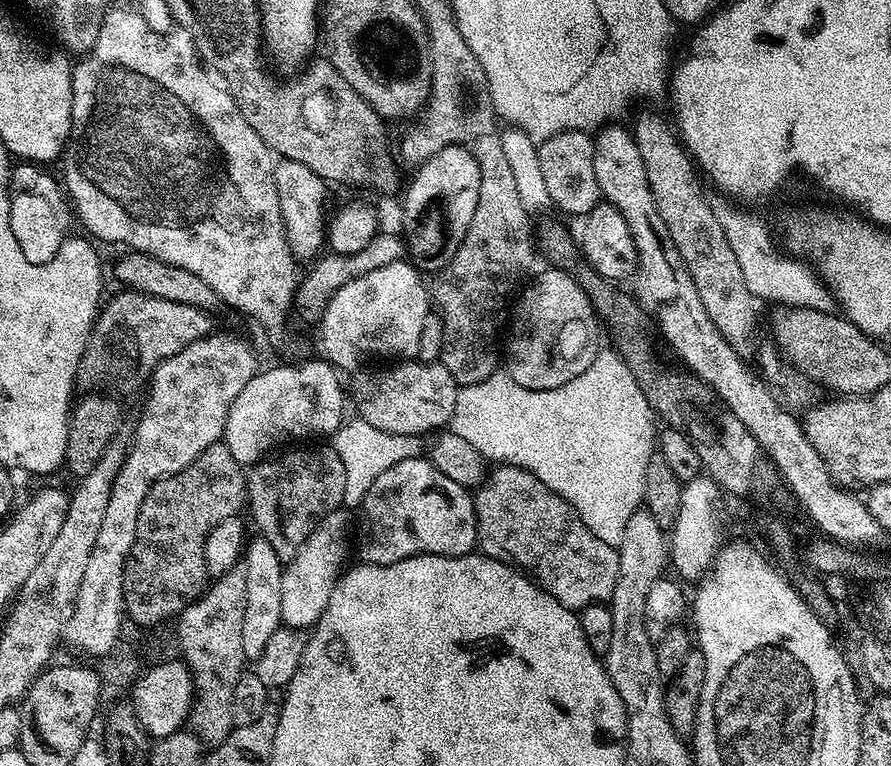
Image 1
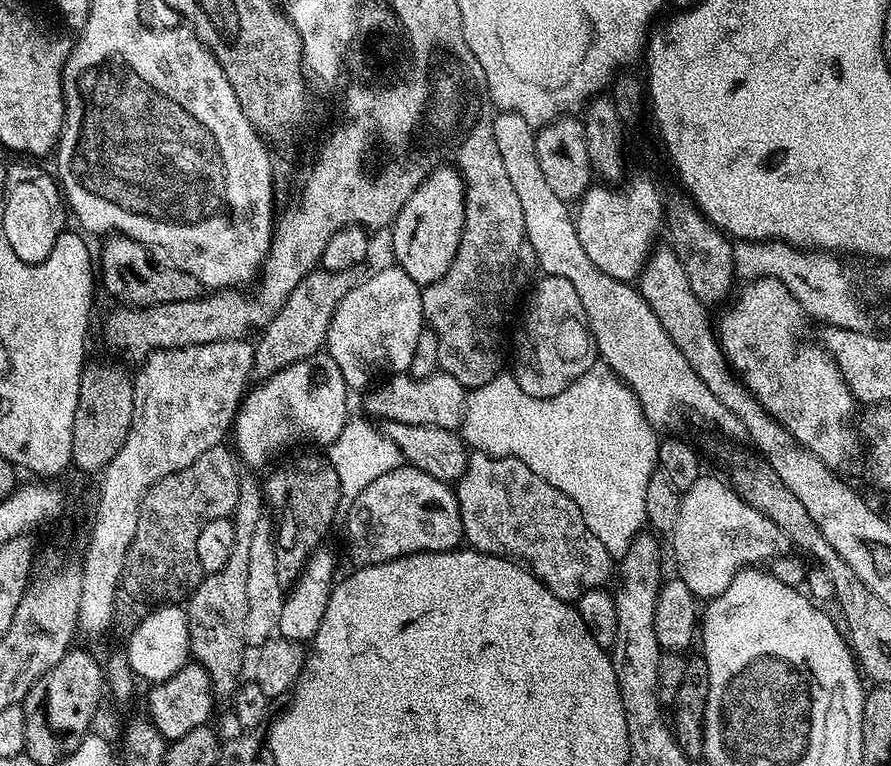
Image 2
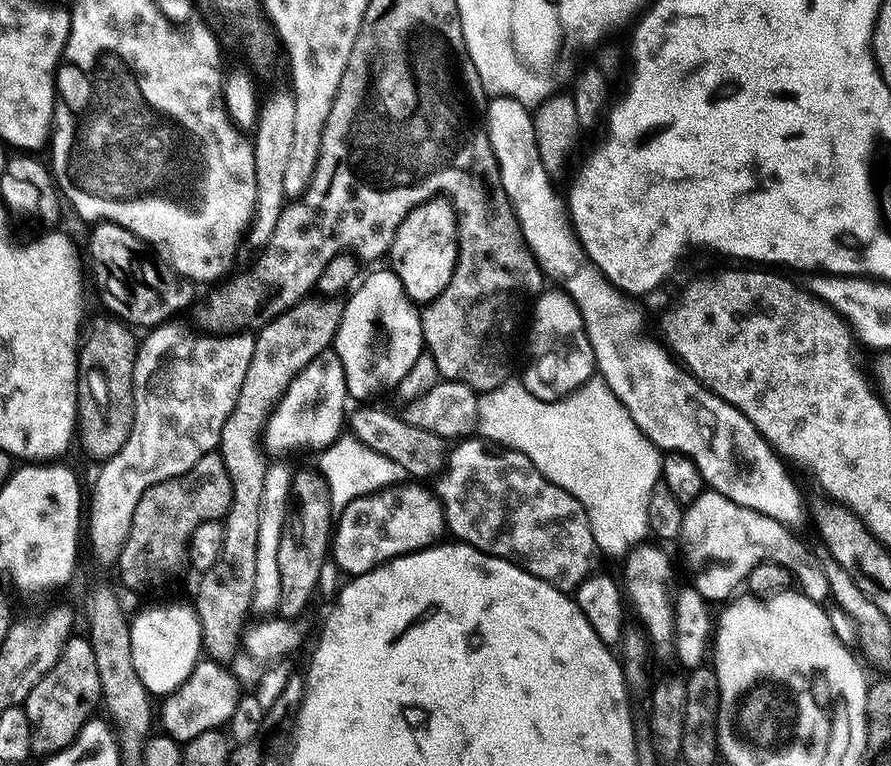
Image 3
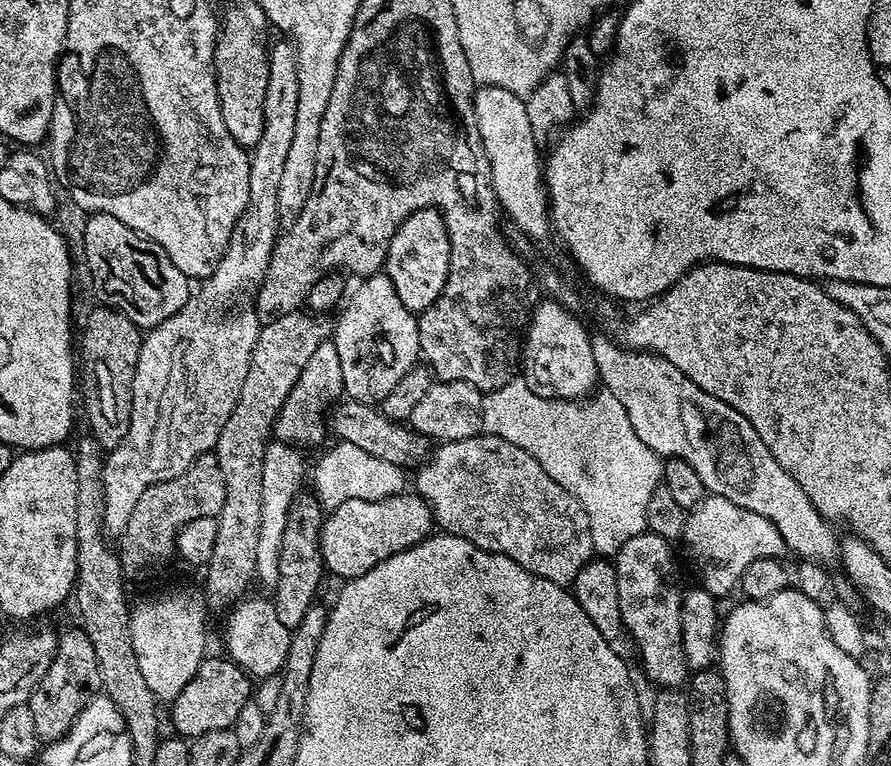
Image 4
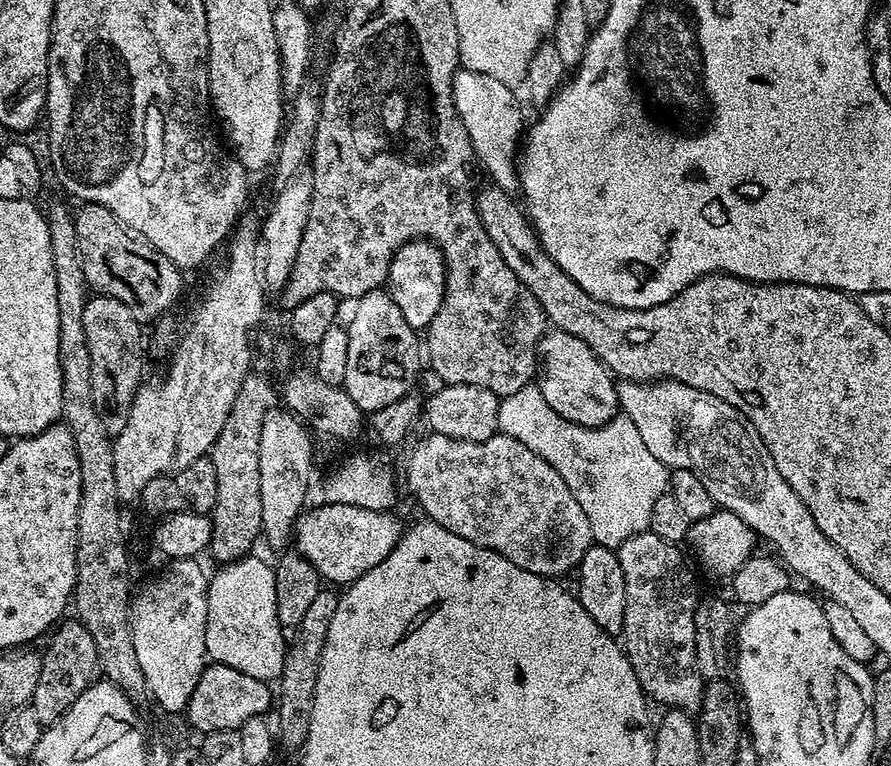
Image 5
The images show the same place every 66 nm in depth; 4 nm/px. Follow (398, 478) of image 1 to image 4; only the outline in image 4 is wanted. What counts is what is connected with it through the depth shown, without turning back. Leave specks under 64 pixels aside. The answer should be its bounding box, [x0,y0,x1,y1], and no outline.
[320,490,433,582]

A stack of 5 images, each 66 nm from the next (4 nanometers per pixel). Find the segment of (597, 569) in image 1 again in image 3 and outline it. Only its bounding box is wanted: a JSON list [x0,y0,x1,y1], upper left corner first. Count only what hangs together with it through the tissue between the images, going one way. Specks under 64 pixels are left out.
[434,438,598,594]

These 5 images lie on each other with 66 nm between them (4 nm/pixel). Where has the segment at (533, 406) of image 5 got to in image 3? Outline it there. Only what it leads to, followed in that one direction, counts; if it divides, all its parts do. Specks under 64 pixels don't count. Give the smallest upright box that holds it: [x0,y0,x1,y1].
[476,378,662,558]

